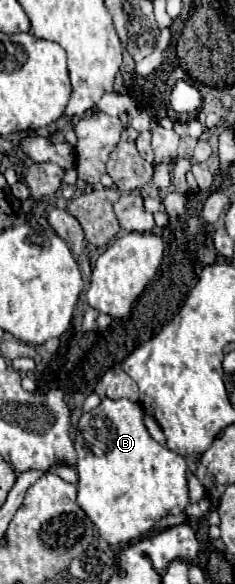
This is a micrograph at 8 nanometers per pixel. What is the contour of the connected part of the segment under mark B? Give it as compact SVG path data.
M102 398L102 402L94 410L86 412L80 418L78 432L82 440L74 442L74 448L78 452L76 504L86 512L86 516L92 520L92 524L108 544L128 544L132 540L138 540L142 534L150 532L160 518L184 512L189 504L186 460L180 454L154 442L148 428L144 426L144 410L140 404L134 404L130 400Z

